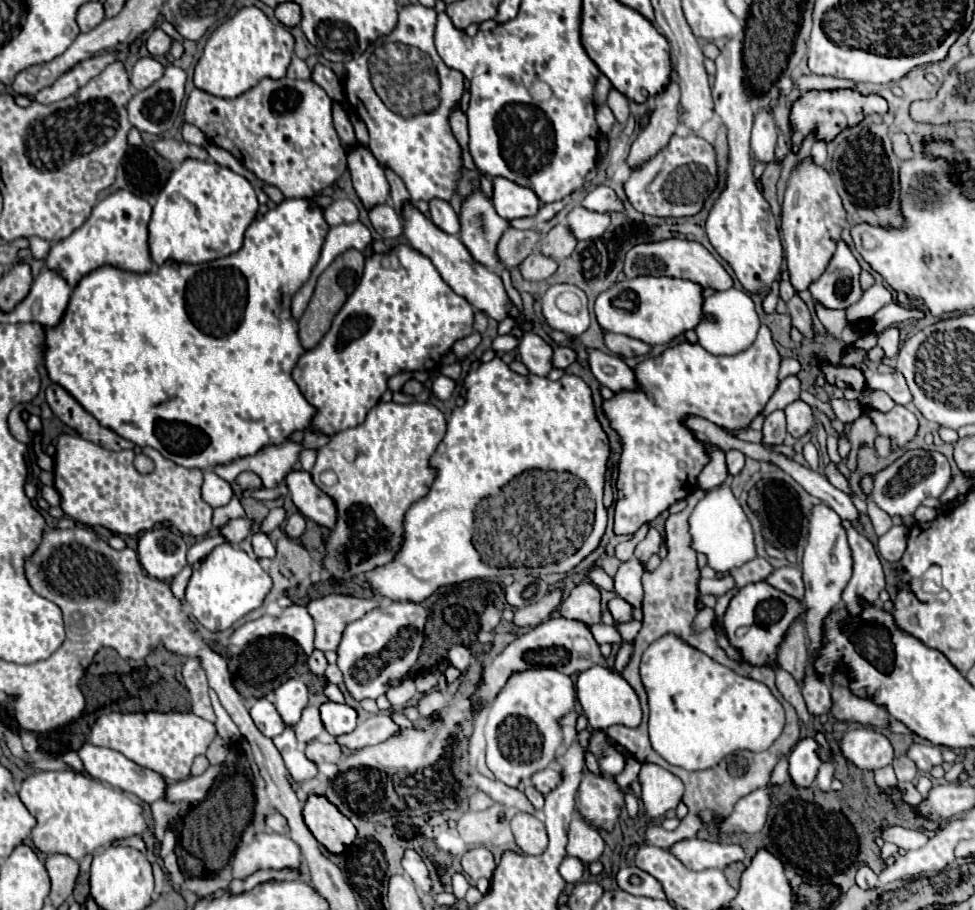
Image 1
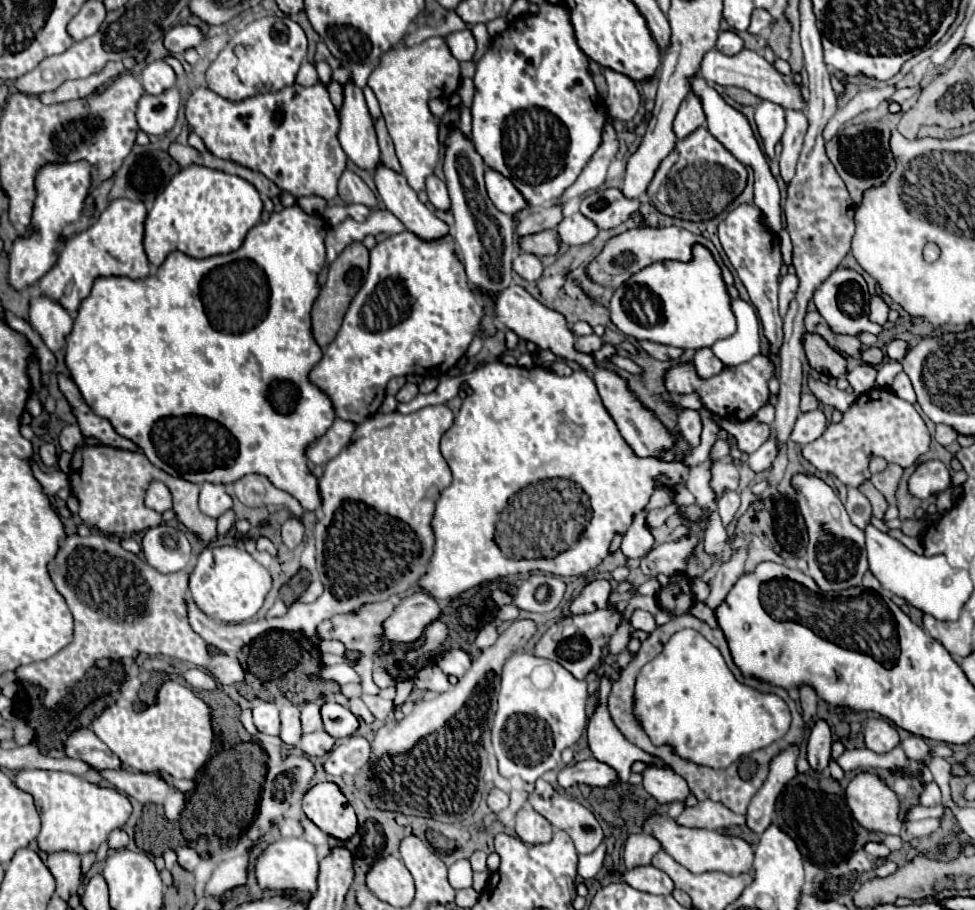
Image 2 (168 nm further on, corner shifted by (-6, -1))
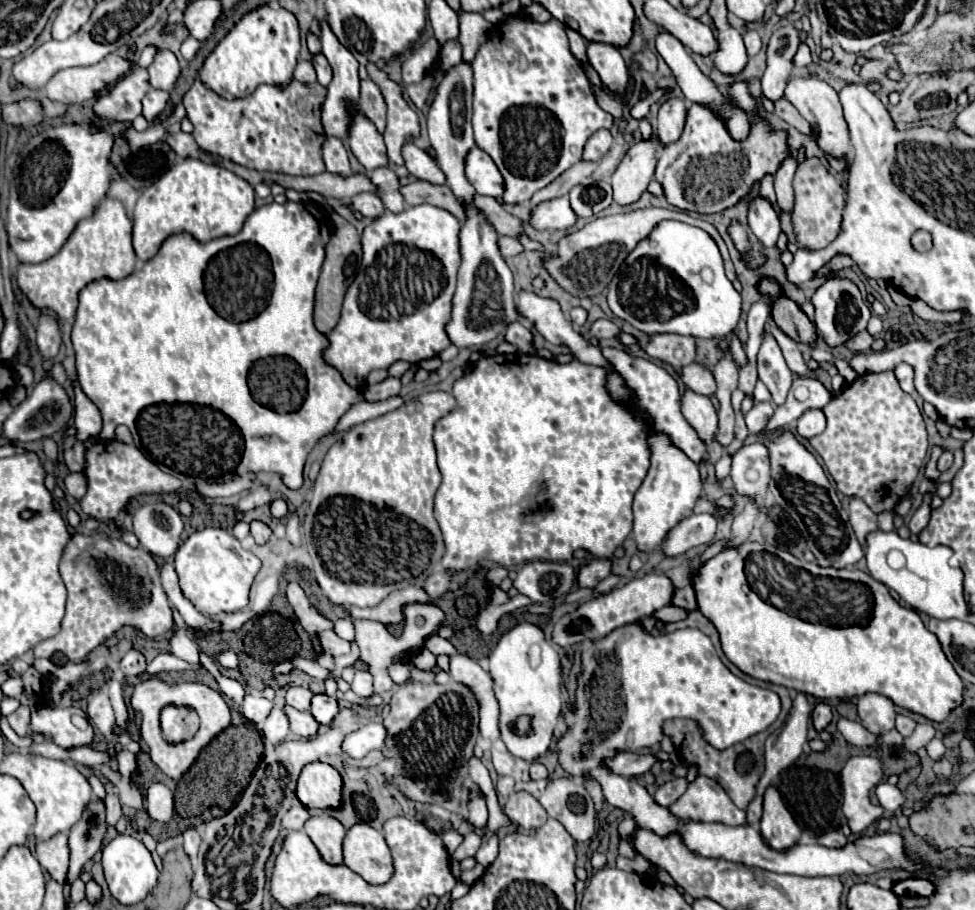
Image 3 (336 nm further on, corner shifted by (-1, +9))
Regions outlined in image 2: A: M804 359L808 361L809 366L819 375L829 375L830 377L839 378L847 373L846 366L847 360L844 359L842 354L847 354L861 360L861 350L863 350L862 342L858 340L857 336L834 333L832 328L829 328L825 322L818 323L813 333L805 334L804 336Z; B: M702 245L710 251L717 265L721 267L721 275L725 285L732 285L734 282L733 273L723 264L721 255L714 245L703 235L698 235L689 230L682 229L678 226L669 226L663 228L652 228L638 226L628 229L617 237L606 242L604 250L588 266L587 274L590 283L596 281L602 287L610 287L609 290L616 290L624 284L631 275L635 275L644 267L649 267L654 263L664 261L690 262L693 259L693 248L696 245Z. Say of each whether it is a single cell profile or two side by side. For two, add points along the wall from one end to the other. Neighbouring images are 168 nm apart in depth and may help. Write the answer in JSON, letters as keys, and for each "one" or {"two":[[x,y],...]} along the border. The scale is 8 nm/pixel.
{"A":{"two":[[813,332],[819,334],[841,354]]},"B":"one"}

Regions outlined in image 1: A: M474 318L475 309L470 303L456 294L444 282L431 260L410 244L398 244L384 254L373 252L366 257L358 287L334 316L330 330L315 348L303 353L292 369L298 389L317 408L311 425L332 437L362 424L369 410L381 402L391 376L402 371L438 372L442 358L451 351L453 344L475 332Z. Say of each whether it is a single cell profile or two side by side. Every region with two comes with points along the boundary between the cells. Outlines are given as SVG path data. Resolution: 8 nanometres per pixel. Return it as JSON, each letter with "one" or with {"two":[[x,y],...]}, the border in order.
{"A":"one"}

